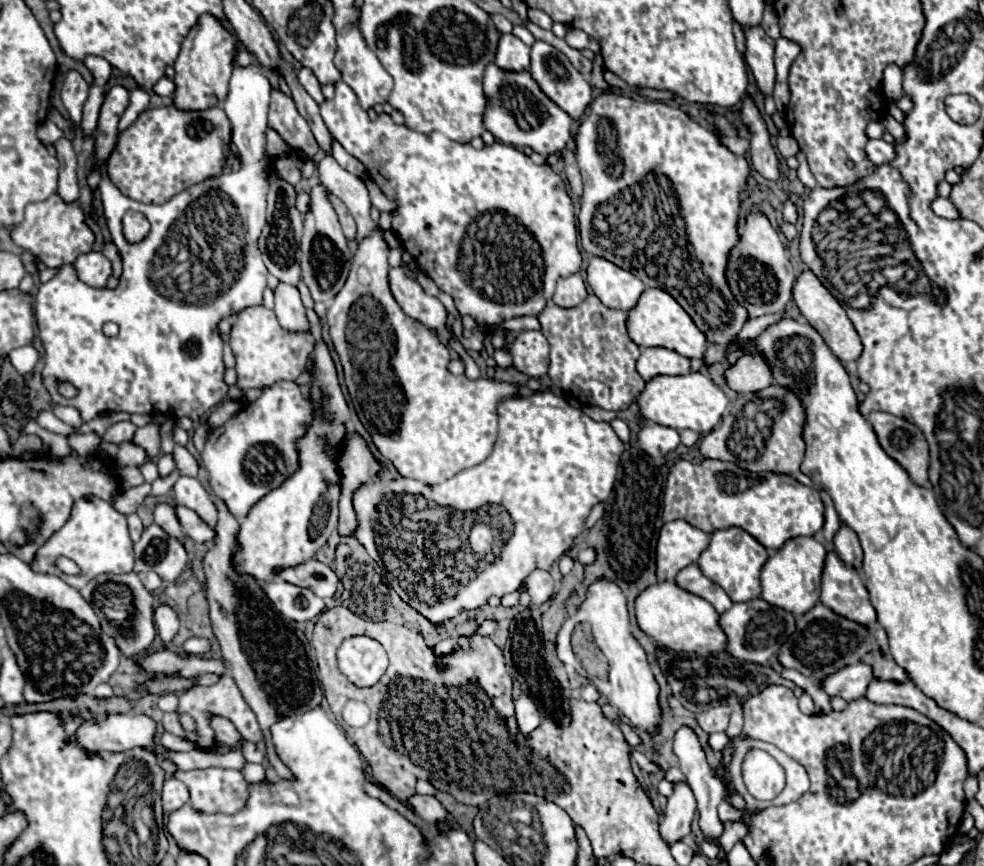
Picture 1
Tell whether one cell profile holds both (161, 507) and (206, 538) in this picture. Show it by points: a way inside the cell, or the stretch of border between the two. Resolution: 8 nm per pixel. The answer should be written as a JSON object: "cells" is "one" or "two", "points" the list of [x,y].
{"cells":"two","points":[[175,507],[176,514],[178,515],[178,520],[180,521],[181,527],[183,528],[183,531],[185,532],[186,536]]}

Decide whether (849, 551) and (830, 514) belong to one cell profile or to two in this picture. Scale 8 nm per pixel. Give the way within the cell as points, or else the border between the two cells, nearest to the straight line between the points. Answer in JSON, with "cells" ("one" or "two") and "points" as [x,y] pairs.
{"cells":"two","points":[[830,547],[831,543],[834,541],[834,536],[836,536],[838,530],[840,530],[841,525]]}

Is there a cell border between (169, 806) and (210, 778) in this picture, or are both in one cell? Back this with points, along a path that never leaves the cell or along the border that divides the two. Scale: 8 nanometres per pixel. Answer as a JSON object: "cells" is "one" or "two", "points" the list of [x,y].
{"cells":"two","points":[[173,776],[176,777],[178,780],[184,782],[185,787],[188,787],[189,803]]}

